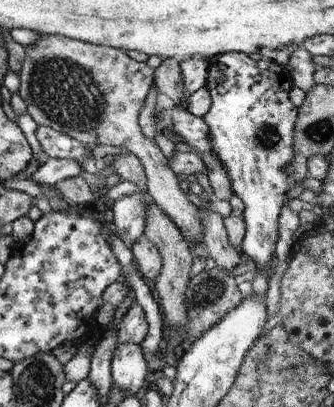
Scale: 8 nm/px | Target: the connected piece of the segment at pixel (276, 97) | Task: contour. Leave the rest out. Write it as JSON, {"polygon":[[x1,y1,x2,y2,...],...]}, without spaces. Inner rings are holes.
{"polygon":[[226,52,209,61,206,83,211,99,208,111,201,117,208,126,207,139,211,150,227,173,233,194,242,201,244,209,241,217,245,223,245,232,239,251,244,258,249,257,258,271,266,272,267,279,276,267,275,243,278,237,277,219,280,208,288,200,286,192,289,180,285,167,293,158,293,129,297,116,297,107,288,100,288,90,293,85,290,72,285,66,272,60,257,61,242,52]]}

